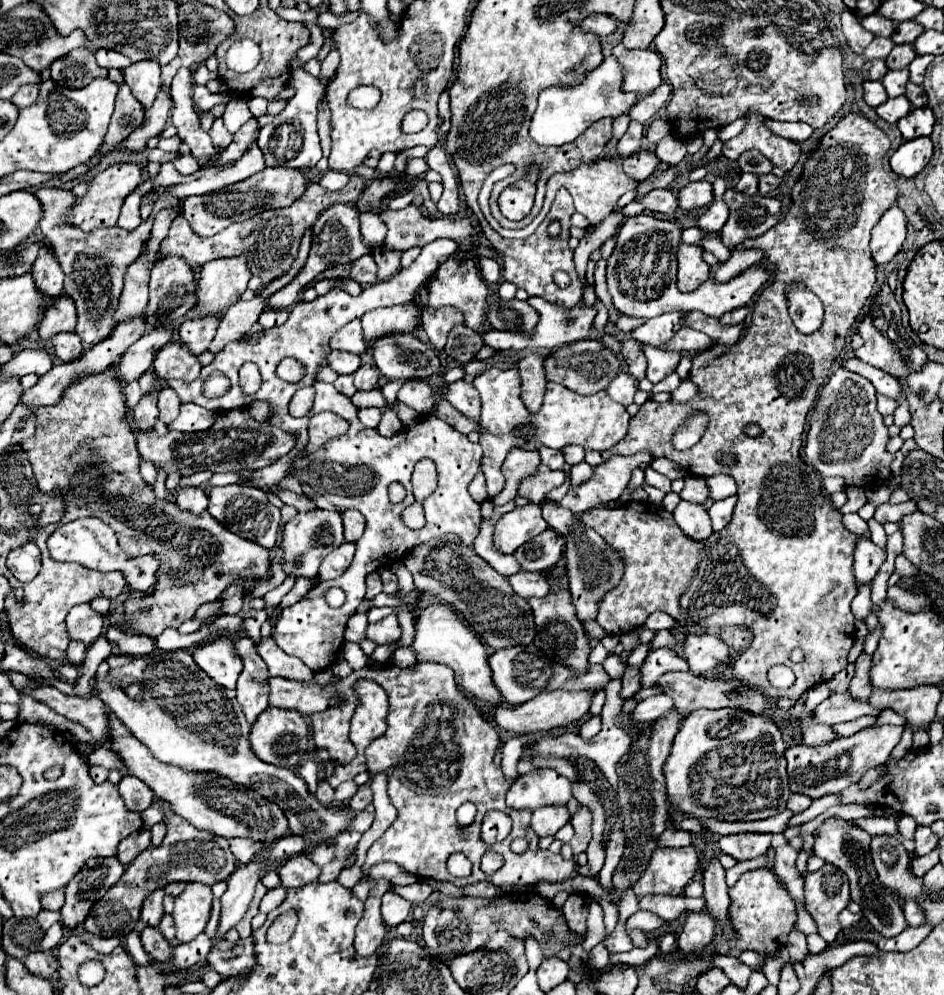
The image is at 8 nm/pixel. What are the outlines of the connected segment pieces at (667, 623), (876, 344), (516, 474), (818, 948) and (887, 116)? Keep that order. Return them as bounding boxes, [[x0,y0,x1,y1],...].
[[643,611,676,631],[855,281,927,377],[493,447,541,505],[807,933,829,953],[875,95,911,123]]

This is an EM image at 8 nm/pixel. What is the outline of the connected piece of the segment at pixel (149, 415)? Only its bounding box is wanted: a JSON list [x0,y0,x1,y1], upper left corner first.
[133,389,159,431]

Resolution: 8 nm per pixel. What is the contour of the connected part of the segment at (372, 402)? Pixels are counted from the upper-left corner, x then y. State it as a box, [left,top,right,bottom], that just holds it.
[353,389,387,409]

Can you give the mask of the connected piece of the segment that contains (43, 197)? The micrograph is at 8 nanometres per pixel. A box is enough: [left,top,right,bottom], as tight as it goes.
[35,187,179,351]

